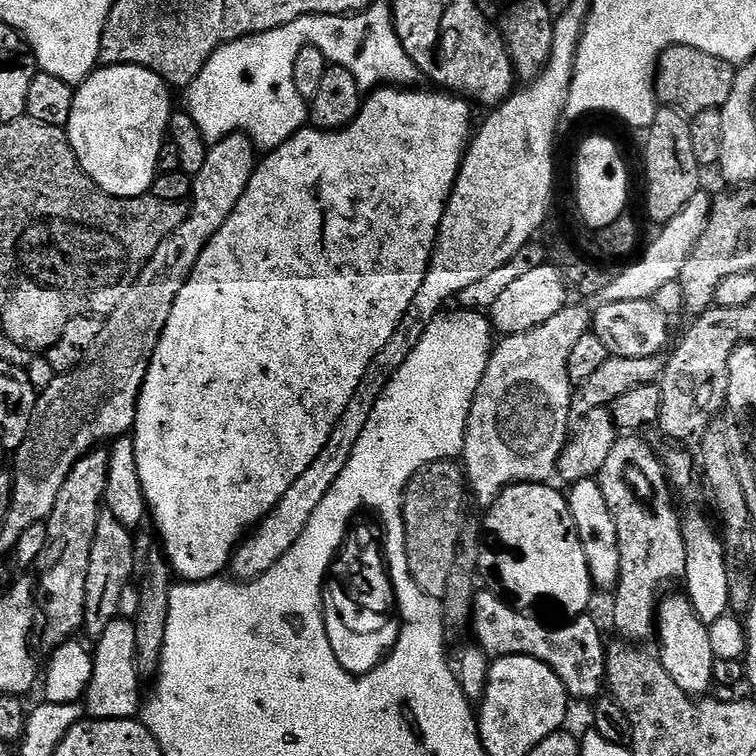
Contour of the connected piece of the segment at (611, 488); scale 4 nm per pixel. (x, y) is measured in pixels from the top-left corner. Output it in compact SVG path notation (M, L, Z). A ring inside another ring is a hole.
M626 434L619 437L596 477L606 502L612 511L612 517L618 530L618 550L620 551L620 581L614 585L616 605L612 608L612 620L628 642L653 639L658 624L658 609L665 595L667 584L675 580L683 581L687 564L686 542L681 528L682 516L672 509L673 489L670 487L667 472L661 457L654 454L651 446L638 434Z

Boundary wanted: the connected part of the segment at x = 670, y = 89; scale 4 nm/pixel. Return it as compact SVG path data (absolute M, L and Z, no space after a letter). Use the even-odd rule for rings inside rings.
M676 45L668 48L660 57L656 79L657 97L661 103L684 109L687 115L693 116L724 105L733 89L735 78L735 65L696 47Z

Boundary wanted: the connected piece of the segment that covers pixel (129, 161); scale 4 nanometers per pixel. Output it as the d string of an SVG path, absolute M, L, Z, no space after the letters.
M109 64L97 67L75 93L66 131L80 169L111 196L151 193L174 111L170 85L142 66Z

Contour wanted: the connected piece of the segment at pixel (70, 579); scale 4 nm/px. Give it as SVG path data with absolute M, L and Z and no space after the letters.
M97 446L87 452L77 462L74 470L70 470L70 478L62 482L62 490L58 490L58 502L54 502L54 510L46 521L49 528L49 544L46 546L42 559L39 561L40 580L38 579L38 592L42 597L42 632L44 640L51 646L59 646L75 637L76 631L84 628L84 615L86 614L86 574L90 570L90 550L94 546L94 534L98 530L98 518L102 511L100 503L104 495L109 495L107 476L110 474L109 449Z

